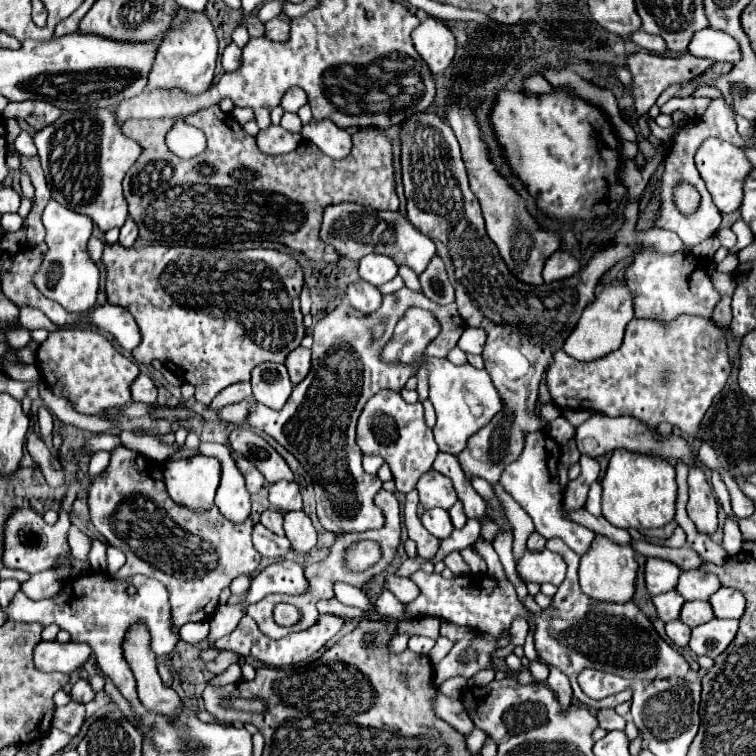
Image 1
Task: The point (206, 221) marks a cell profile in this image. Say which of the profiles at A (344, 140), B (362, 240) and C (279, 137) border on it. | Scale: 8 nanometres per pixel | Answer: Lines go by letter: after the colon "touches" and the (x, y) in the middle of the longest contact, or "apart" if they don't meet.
A: touches (326, 153)
B: touches (338, 203)
C: touches (274, 155)

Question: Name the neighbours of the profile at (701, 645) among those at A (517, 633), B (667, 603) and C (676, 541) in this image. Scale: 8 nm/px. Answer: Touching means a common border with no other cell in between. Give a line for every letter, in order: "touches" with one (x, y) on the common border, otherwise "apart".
A: apart
B: apart
C: apart

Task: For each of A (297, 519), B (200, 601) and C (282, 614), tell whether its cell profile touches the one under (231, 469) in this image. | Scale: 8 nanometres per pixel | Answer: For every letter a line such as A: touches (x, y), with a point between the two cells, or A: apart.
A: apart
B: touches (230, 519)
C: apart

